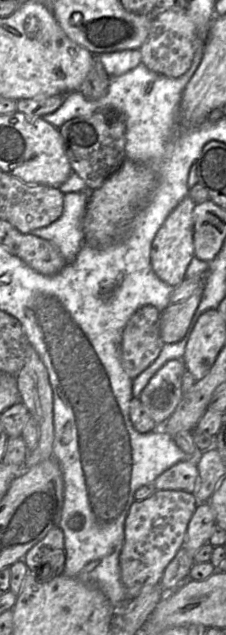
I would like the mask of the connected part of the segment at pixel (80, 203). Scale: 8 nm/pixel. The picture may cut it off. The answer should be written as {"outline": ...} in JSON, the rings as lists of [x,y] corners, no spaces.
{"outline":[[[85,191],[64,194],[60,217],[50,225],[31,233],[55,244],[67,262],[72,262],[85,242],[83,220],[89,193]]]}

